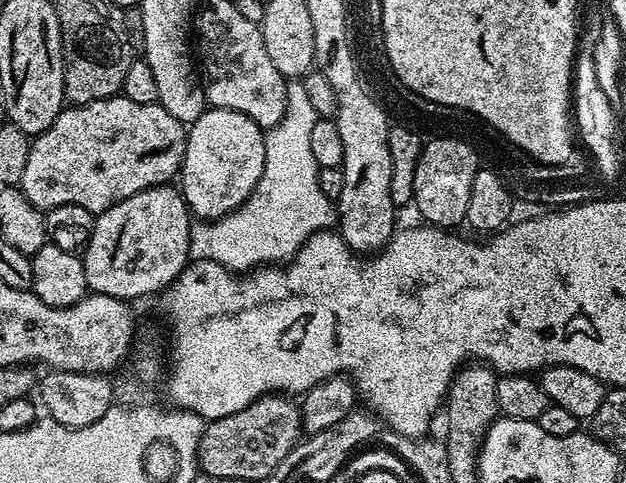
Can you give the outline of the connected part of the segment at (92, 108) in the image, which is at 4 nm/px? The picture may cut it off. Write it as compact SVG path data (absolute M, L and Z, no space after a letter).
M121 93L109 99L65 106L54 125L35 136L31 144L30 157L26 157L26 169L18 184L26 198L41 209L82 205L82 209L99 213L134 193L168 183L171 175L175 176L181 170L186 159L186 127L170 117L159 102L138 104Z

